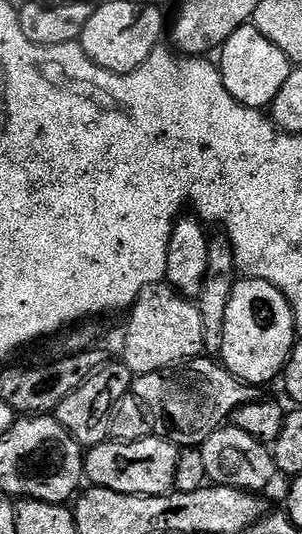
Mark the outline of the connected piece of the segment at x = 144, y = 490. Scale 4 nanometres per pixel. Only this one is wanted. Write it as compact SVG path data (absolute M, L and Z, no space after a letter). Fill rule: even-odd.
M161 437L131 443L97 443L85 452L84 475L93 486L112 489L116 493L165 495L167 491L174 490L178 453L179 448L175 444Z

